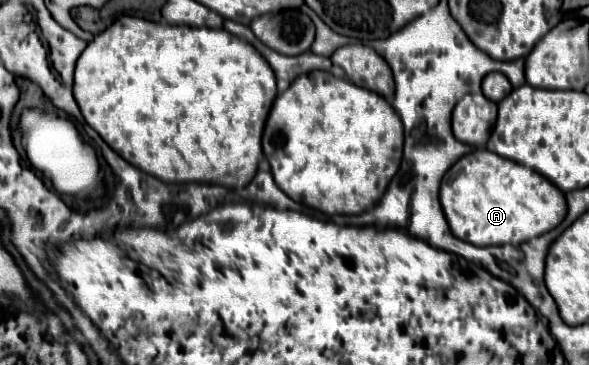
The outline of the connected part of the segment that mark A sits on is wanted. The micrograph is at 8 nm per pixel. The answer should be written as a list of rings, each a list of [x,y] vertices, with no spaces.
[[[488,150],[462,156],[444,176],[440,202],[456,238],[476,246],[520,246],[554,230],[566,216],[564,192],[536,170],[500,158]]]

